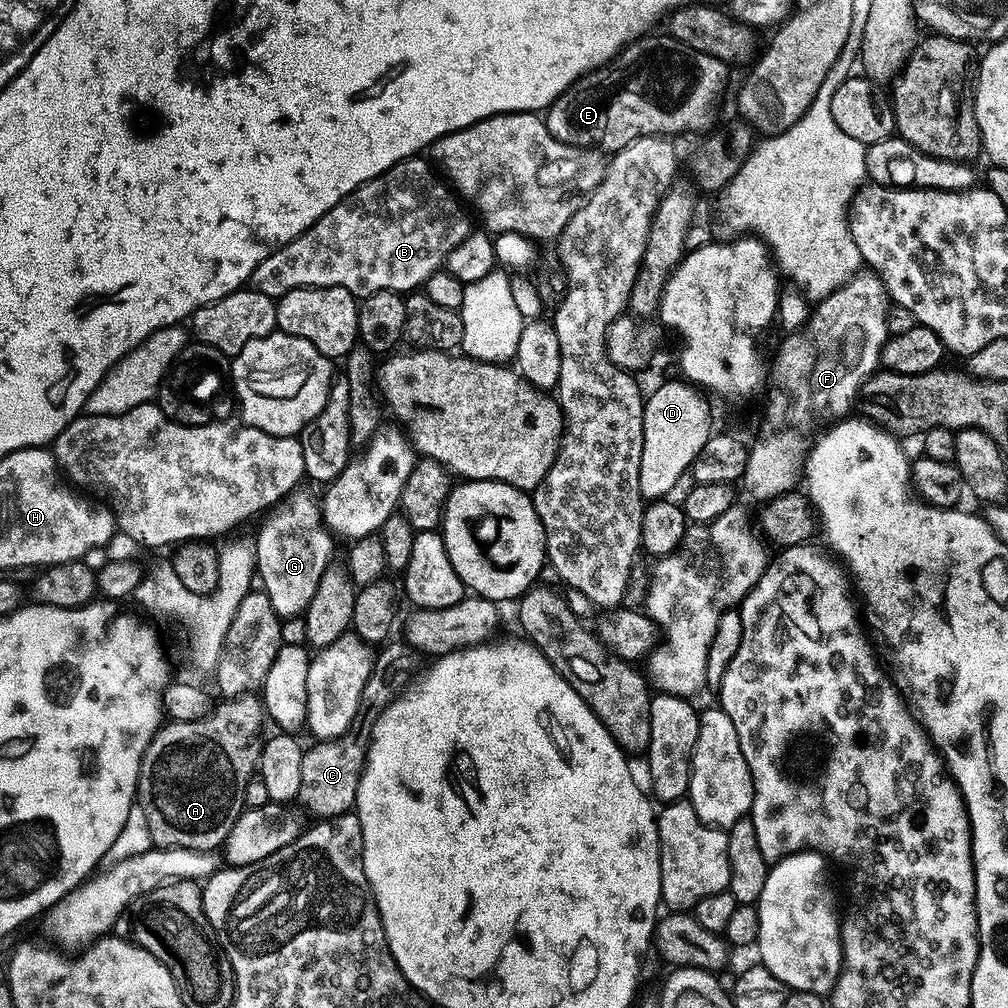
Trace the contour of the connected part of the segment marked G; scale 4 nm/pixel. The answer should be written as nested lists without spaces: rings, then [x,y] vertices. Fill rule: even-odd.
[[[293,495],[287,503],[277,507],[271,513],[272,518],[261,528],[256,540],[254,539],[256,576],[259,583],[261,580],[263,592],[269,596],[270,602],[273,603],[273,608],[280,618],[299,617],[303,614],[310,606],[310,598],[314,598],[314,590],[318,590],[318,584],[322,582],[324,572],[333,563],[332,543],[334,543],[334,537],[322,523],[320,505],[315,499],[312,501],[310,497],[300,495]]]

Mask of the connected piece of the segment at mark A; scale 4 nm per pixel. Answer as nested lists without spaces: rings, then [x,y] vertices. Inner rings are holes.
[[[256,694],[224,698],[220,702],[221,704],[217,708],[215,705],[206,715],[197,720],[173,720],[165,723],[152,737],[152,741],[148,744],[148,749],[144,752],[144,757],[140,763],[140,777],[136,783],[136,795],[138,797],[138,806],[146,814],[146,822],[150,826],[150,834],[152,835],[152,843],[157,848],[193,848],[199,852],[211,852],[219,849],[228,839],[234,822],[245,810],[246,782],[253,780],[258,772],[262,737],[265,735],[264,722],[266,723],[266,713],[261,697]]]

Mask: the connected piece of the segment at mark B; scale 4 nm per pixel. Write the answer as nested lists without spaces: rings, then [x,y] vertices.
[[[413,158],[398,162],[389,172],[384,172],[378,178],[355,188],[346,198],[342,198],[342,202],[338,202],[338,206],[334,206],[329,212],[322,214],[322,218],[318,218],[318,222],[314,222],[314,226],[310,226],[302,235],[294,238],[294,242],[282,246],[274,254],[270,254],[270,258],[266,258],[260,263],[252,272],[251,287],[255,288],[257,292],[273,298],[285,296],[286,293],[295,288],[325,288],[326,286],[342,286],[346,290],[350,290],[350,294],[357,298],[363,298],[382,290],[408,294],[419,289],[434,273],[445,267],[448,255],[454,250],[454,246],[458,246],[460,242],[465,240],[474,228],[474,224],[468,221],[467,214],[460,209],[461,201],[458,199],[457,193],[450,190],[447,183],[444,183],[445,185],[440,184],[441,177],[439,175],[436,177],[432,173],[433,165],[427,159],[425,159],[426,161],[420,159],[424,158]]]

